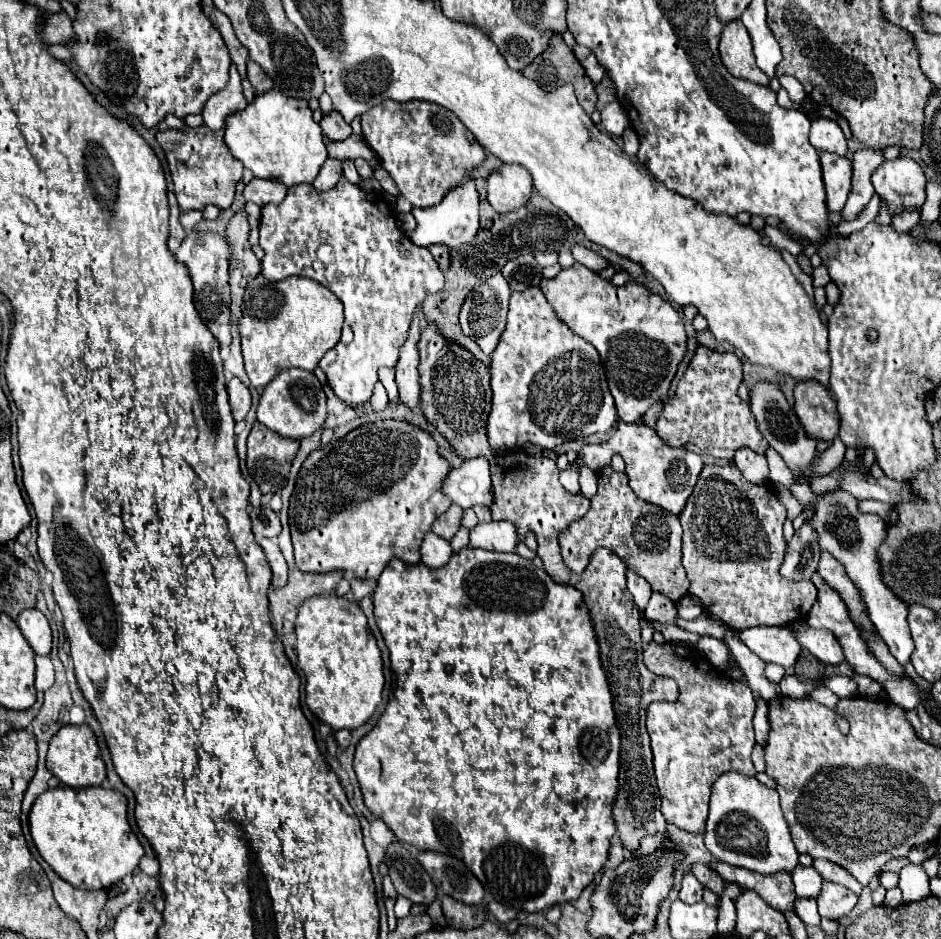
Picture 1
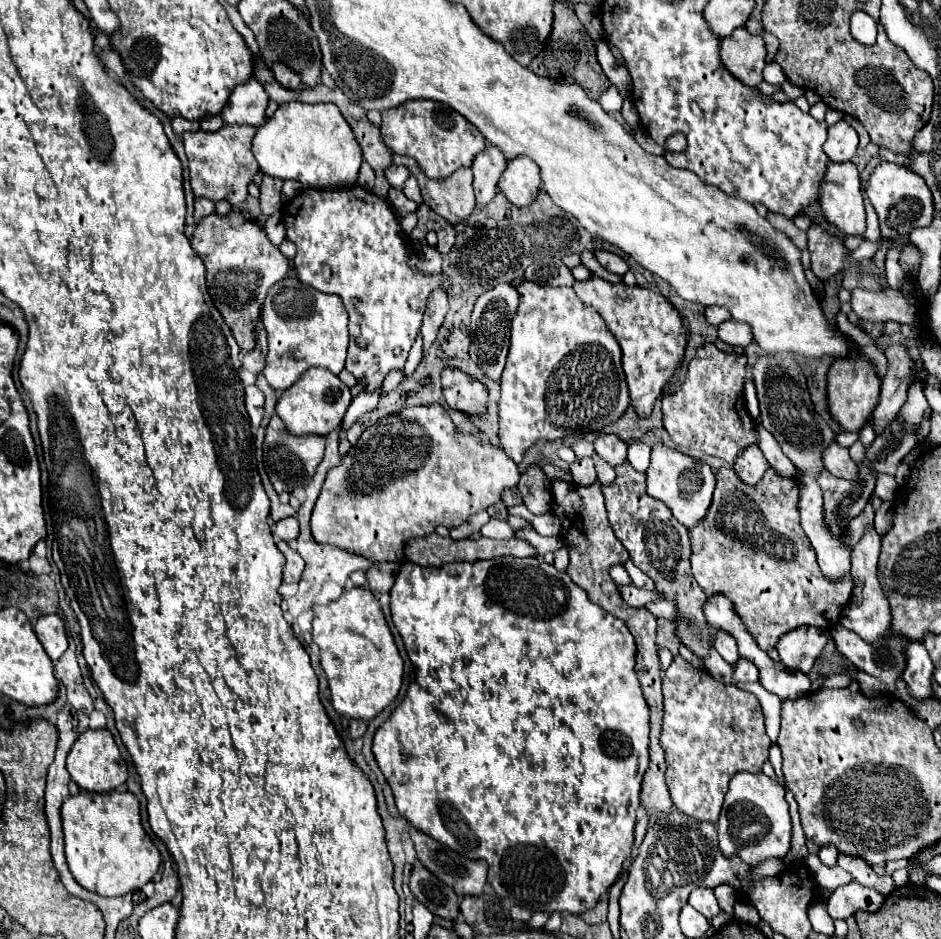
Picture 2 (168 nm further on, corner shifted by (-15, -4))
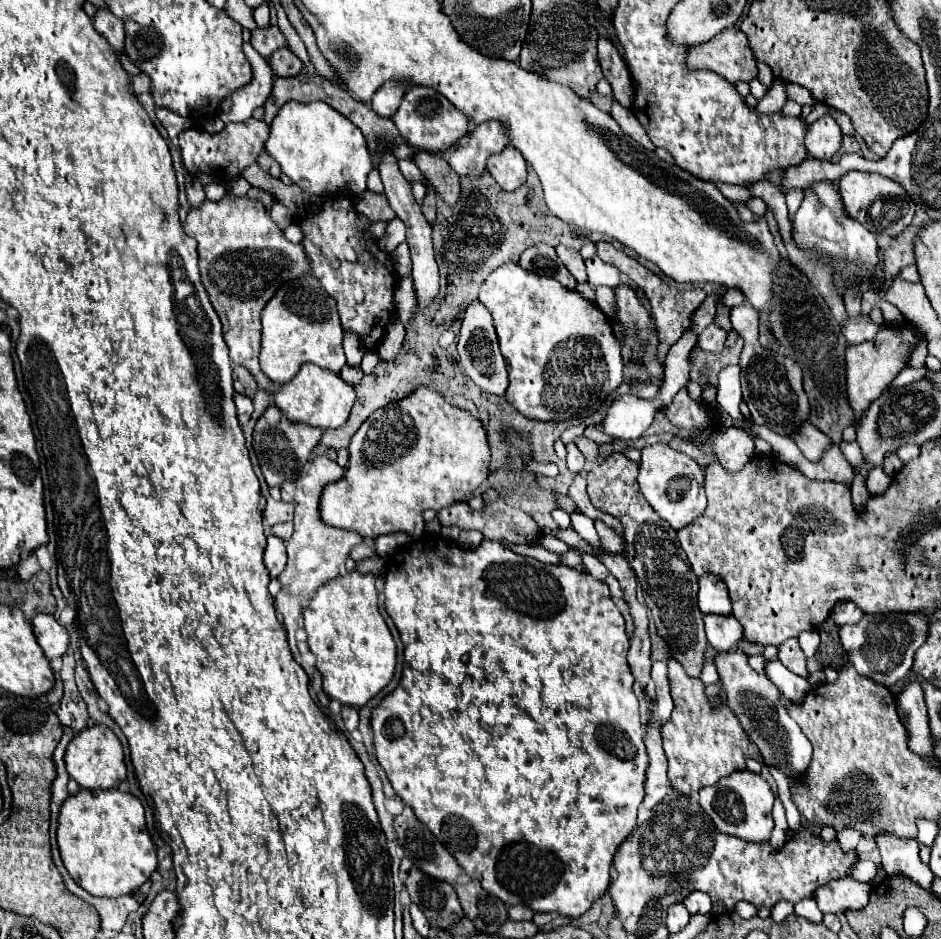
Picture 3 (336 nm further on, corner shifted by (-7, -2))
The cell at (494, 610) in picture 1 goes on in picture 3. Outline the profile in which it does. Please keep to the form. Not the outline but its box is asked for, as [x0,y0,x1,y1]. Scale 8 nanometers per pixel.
[371,536,649,918]

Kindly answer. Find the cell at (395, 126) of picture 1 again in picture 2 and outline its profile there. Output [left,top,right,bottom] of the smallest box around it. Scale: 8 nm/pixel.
[383,100,485,178]

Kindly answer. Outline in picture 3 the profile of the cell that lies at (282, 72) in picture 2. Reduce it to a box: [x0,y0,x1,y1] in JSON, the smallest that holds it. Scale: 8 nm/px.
[269,48,303,78]

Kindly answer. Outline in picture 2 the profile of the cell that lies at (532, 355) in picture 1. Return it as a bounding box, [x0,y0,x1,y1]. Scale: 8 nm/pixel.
[499,280,629,464]

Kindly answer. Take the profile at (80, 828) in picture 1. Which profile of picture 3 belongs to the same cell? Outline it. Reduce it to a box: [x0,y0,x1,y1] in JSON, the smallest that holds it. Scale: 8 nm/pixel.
[57,788,157,898]

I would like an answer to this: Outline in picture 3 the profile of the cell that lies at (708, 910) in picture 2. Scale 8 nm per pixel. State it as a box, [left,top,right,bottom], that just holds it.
[683,892,713,914]

